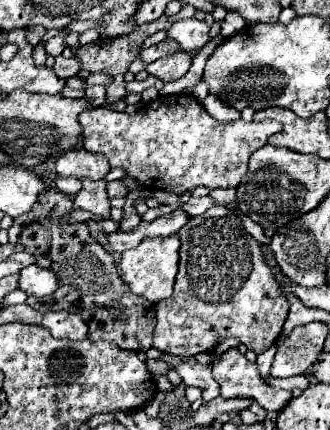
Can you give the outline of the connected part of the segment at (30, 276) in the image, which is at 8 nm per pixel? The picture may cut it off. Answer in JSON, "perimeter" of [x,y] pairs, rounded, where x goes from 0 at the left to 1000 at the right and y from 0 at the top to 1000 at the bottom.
{"perimeter":[[[85,616],[61,630],[61,672],[103,691],[139,691],[164,681],[176,667],[176,649],[158,630],[127,626],[115,616]]]}

